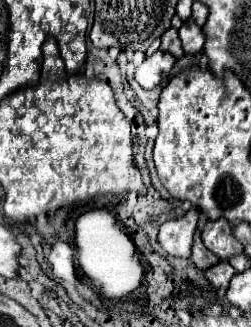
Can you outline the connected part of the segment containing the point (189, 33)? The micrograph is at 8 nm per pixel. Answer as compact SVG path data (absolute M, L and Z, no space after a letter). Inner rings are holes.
M193 18L183 22L183 26L179 28L179 38L181 38L185 54L197 54L203 50L205 34L203 34L203 28L199 28Z

